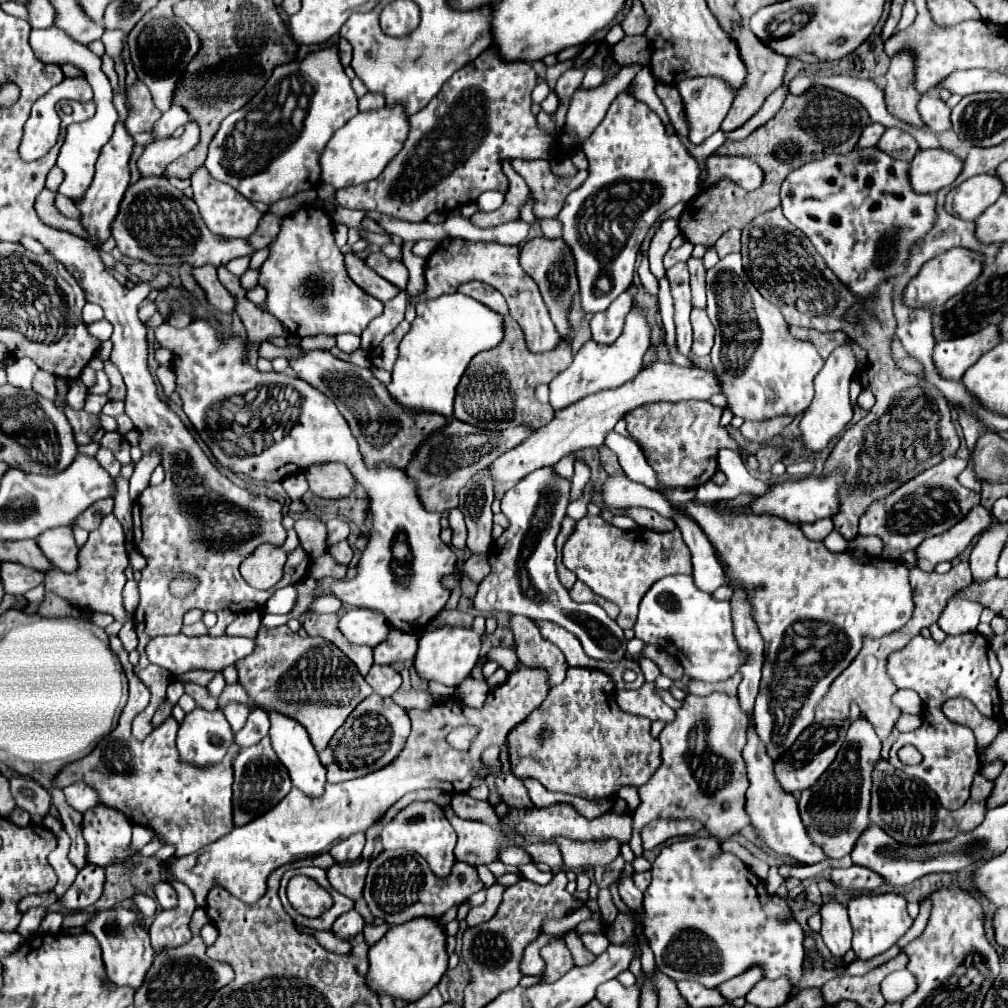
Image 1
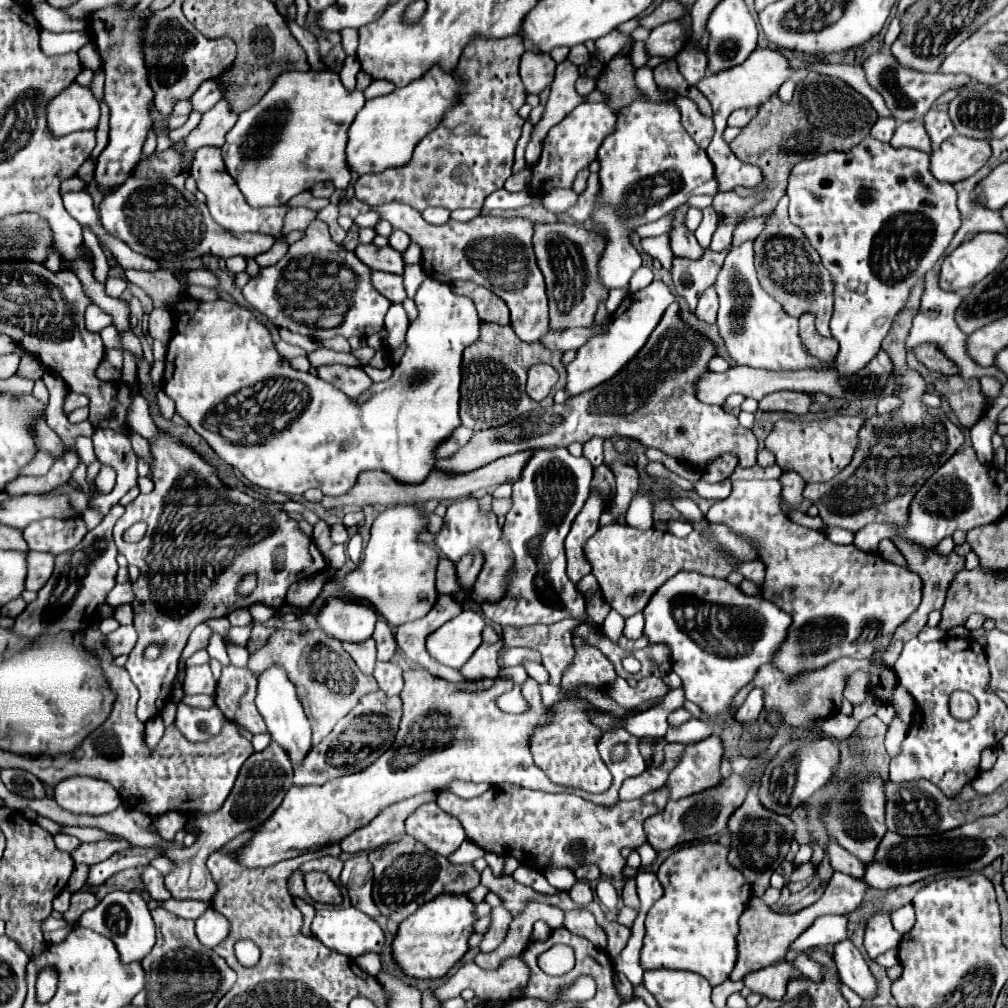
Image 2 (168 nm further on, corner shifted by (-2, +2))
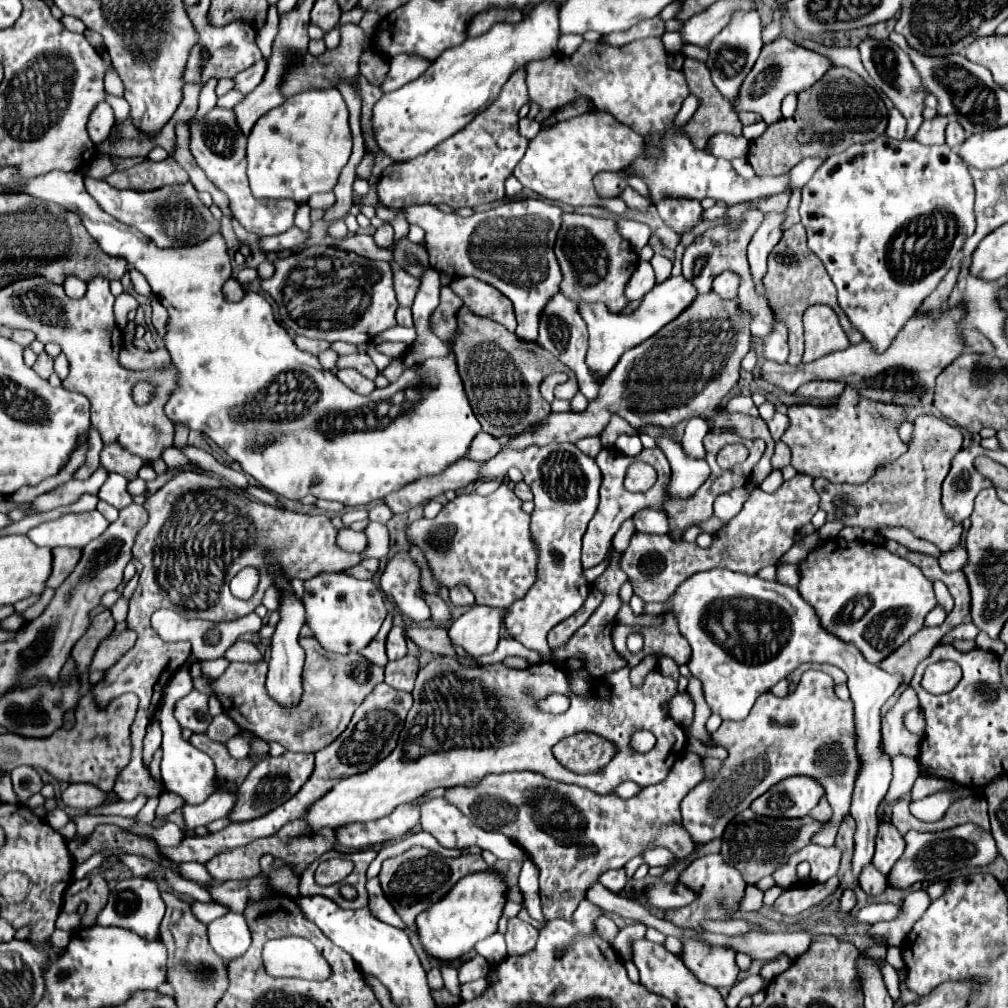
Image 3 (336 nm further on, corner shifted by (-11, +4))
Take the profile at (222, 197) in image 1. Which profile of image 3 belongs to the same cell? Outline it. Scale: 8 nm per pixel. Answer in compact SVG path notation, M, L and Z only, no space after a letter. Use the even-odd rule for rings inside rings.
M215 107L207 113L207 117L191 127L191 153L197 161L197 165L205 171L207 179L211 179L227 197L229 197L229 209L233 213L233 219L237 219L247 231L263 237L263 235L277 235L293 227L297 203L291 203L287 199L255 199L251 195L247 173L245 173L245 135L239 131L235 123L233 111L225 111Z

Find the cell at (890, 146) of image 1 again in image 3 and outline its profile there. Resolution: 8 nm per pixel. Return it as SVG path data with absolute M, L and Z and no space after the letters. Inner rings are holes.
M933 117L923 121L923 125L919 127L915 141L921 145L943 145L945 143L945 127L947 127L947 117Z

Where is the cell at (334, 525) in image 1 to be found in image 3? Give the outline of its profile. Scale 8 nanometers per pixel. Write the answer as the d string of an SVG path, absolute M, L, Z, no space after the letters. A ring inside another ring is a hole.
M375 505L373 509L369 509L369 521L377 521L377 523L387 523L391 519L391 509L387 505Z

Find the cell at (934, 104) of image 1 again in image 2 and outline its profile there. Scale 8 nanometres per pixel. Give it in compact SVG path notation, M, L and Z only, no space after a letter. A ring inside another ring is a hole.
M930 109L924 117L924 125L926 125L926 131L932 139L932 147L936 149L942 141L950 139L954 135L954 125L948 117L946 111L936 111L936 109Z

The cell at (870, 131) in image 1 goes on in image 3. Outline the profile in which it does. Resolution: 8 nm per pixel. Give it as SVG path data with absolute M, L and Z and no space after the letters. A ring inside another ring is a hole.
M893 109L889 113L889 123L887 123L887 131L885 133L889 137L893 137L893 139L905 139L905 119L897 109Z

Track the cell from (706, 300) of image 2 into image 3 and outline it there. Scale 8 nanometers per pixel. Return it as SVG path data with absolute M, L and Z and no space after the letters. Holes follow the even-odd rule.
M725 271L713 279L713 291L721 299L733 299L737 295L737 287L739 287L739 277L731 271Z

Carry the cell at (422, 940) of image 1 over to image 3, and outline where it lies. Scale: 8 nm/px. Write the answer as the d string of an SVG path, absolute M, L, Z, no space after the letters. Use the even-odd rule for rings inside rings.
M495 871L467 875L439 903L433 903L417 919L417 935L423 951L439 961L455 961L473 951L477 941L491 937L497 931L497 921L505 905L505 879Z

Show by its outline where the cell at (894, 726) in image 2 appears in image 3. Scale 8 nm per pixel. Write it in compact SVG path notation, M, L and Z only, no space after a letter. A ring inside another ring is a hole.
M897 755L893 759L893 781L891 781L891 787L885 795L885 801L881 803L881 807L885 807L887 801L893 801L893 799L899 799L901 795L909 793L915 779L919 777L919 769L917 769L917 763L907 759L905 755Z

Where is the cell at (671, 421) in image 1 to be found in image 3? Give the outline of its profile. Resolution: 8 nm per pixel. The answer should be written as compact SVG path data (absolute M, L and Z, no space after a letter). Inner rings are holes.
M713 291L707 295L697 295L695 303L663 331L655 333L647 343L633 347L623 355L615 369L599 383L599 399L589 401L585 411L565 411L549 413L547 419L533 423L527 431L509 439L503 449L523 449L529 445L549 445L549 443L577 443L583 437L599 435L611 415L619 415L633 429L647 425L675 429L681 421L689 417L703 417L711 431L725 429L735 431L743 439L763 439L767 449L761 461L753 468L749 479L758 487L771 473L771 455L775 441L771 439L763 419L755 419L745 413L727 413L721 409L721 399L735 387L739 381L739 363L751 347L749 333L751 317L737 309L737 301L723 301Z

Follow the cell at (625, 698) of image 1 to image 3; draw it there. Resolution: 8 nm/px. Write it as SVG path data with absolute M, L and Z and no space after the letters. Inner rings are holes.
M437 657L437 659L429 661L417 673L415 689L411 693L415 703L407 715L403 735L399 737L399 743L393 749L393 753L389 757L385 757L383 761L379 761L369 771L341 779L327 795L323 795L323 799L317 799L311 805L311 811L307 811L307 815L303 815L303 821L309 827L307 833L315 835L317 831L321 831L321 827L337 829L337 827L343 827L347 823L357 823L357 821L377 821L377 819L389 815L397 805L407 803L411 799L417 799L423 793L427 793L429 789L455 787L455 785L463 785L475 777L485 777L485 775L493 775L493 773L535 771L535 773L547 775L547 779L559 779L563 783L575 783L579 787L587 787L589 791L595 791L597 795L615 793L617 785L621 785L623 781L635 781L641 787L655 785L655 783L663 781L667 777L667 773L671 769L671 761L673 761L673 759L667 759L669 753L673 751L673 747L681 735L685 739L683 729L661 709L661 703L669 701L677 693L677 681L661 675L655 669L647 675L647 679L641 687L633 687L629 681L629 669L623 667L619 671L613 671L605 679L601 679L601 683L611 687L611 699L601 701L601 699L593 697L591 701L583 701L575 693L571 693L567 679L565 679L565 671L561 667L553 667L551 663L545 663L545 665L539 663L539 665L531 665L531 667L523 669L523 671L517 671L517 669L505 667L503 663L465 669L455 659L449 659L449 657ZM551 693L567 695L571 699L571 707L561 715L549 715L549 713L537 711L533 703L537 699L551 695ZM639 729L649 729L657 737L655 747L643 755L633 753L627 747L629 737ZM577 731L591 731L599 737L611 739L611 743L617 743L615 757L607 763L607 767L603 767L601 773L575 775L575 773L567 771L565 767L561 767L557 763L557 759L553 757L551 747L559 739L573 735Z

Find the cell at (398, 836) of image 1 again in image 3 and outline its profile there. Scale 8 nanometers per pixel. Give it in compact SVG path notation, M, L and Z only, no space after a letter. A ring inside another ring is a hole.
M431 799L421 807L421 827L423 827L423 831L431 833L443 847L465 849L465 847L477 845L481 849L489 849L493 855L497 855L499 859L505 859L505 861L525 861L527 859L523 855L523 851L515 843L511 843L511 839L507 839L505 835L501 835L497 831L485 831L483 827L471 823L471 819L467 819L457 807L453 807L445 799Z

